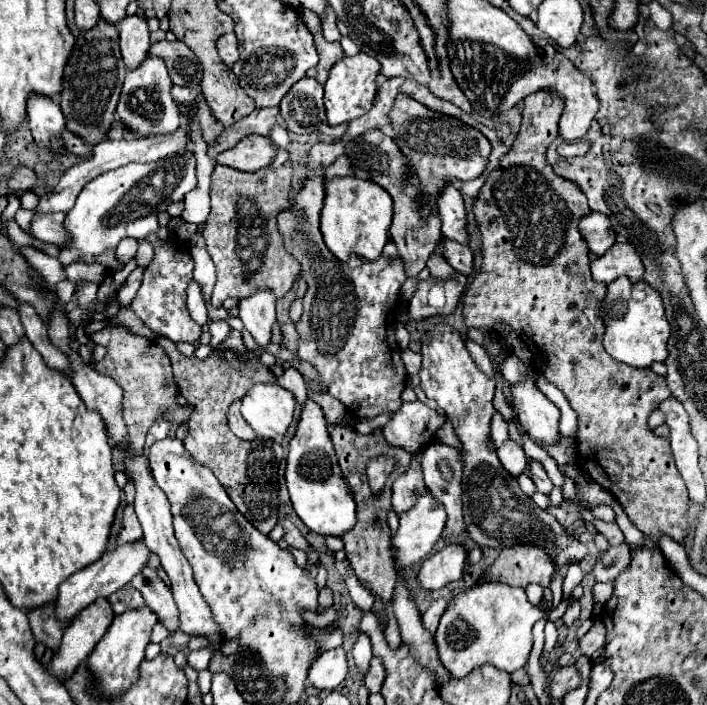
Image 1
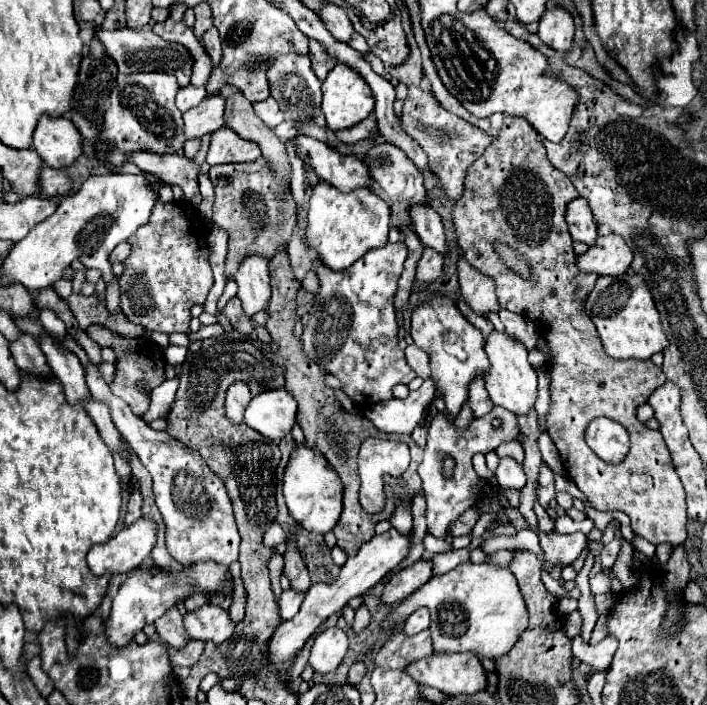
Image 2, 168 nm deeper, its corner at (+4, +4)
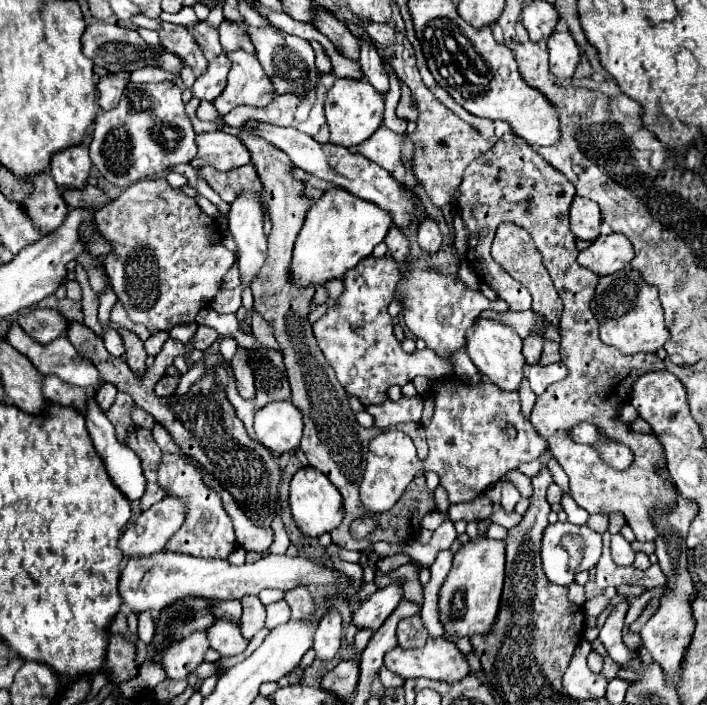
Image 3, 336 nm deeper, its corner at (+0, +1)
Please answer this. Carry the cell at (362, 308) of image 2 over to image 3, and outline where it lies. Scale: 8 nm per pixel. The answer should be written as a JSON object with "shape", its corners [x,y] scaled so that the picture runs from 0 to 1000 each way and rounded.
{"shape":[[[552,360],[540,366],[515,366],[506,380],[487,389],[484,400],[487,414],[478,420],[475,431],[441,460],[441,465],[455,502],[475,525],[475,533],[492,559],[506,562],[515,576],[523,576],[549,567],[546,556],[552,548],[571,548],[588,533],[634,536],[639,530],[639,516],[634,511],[622,511],[607,494],[574,502],[560,482],[549,431],[560,420],[566,380]]]}

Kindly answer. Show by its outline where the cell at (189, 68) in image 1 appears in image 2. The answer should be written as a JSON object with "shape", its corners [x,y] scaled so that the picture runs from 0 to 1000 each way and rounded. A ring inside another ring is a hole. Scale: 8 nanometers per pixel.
{"shape":[[[164,41],[164,44],[139,44],[136,47],[141,61],[147,64],[153,81],[164,87],[164,95],[170,104],[195,104],[195,101],[226,101],[246,106],[252,112],[255,123],[269,121],[269,106],[272,106],[272,81],[263,72],[263,67],[252,61],[232,58],[223,52],[215,41]],[[235,92],[240,92],[235,98]]]}

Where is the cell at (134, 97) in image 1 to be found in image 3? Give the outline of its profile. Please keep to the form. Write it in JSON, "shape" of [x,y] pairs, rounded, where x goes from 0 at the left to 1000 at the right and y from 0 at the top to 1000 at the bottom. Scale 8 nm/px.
{"shape":[[[249,116],[181,119],[167,150],[136,167],[133,196],[127,201],[127,227],[141,247],[164,264],[187,264],[249,233],[266,233],[277,224],[277,190],[260,159],[257,128]]]}

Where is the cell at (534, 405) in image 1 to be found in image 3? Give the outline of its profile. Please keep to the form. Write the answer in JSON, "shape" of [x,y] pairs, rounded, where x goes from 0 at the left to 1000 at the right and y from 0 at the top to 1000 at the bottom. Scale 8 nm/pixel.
{"shape":[[[676,454],[668,471],[662,474],[659,499],[668,508],[670,519],[679,525],[679,530],[685,530],[699,548],[716,556],[736,550],[741,539],[744,511],[738,502],[738,479],[727,471],[727,465],[707,457],[696,457],[696,454]]]}

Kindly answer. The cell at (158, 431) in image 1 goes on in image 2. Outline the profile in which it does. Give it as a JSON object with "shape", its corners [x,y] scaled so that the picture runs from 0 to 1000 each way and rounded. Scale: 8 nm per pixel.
{"shape":[[[246,535],[246,538],[235,538],[226,549],[215,552],[215,572],[212,572],[212,580],[204,586],[207,600],[235,589],[235,583],[240,580],[238,574],[243,574],[243,569],[246,569],[246,557],[252,552],[252,543],[255,543],[252,535]]]}

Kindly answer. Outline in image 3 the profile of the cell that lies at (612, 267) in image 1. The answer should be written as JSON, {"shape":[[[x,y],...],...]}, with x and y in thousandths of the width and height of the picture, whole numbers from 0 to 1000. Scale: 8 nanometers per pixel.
{"shape":[[[866,329],[860,335],[846,335],[832,355],[823,355],[818,360],[818,374],[846,391],[860,391],[883,383],[894,372],[894,363],[891,340]]]}

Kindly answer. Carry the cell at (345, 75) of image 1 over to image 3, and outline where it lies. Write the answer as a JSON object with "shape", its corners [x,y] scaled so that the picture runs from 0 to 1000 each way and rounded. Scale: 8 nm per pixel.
{"shape":[[[475,111],[472,122],[461,133],[458,156],[461,156],[464,182],[467,182],[467,201],[495,210],[495,207],[504,207],[504,204],[515,201],[518,196],[523,196],[526,187],[532,187],[532,182],[540,176],[543,142],[526,125],[526,119],[521,119],[521,113]]]}

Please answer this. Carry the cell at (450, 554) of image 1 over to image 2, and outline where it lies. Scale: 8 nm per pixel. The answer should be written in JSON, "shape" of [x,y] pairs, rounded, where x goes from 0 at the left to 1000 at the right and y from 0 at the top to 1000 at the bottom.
{"shape":[[[588,796],[586,801],[566,807],[552,818],[549,830],[540,838],[537,852],[543,858],[560,858],[571,847],[577,847],[577,841],[586,841],[591,833],[597,833],[608,818],[611,818],[611,799]]]}

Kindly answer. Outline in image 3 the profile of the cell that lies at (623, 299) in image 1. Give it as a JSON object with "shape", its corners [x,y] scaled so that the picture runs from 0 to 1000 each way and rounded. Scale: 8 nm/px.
{"shape":[[[885,380],[871,389],[851,391],[843,406],[835,440],[849,460],[849,482],[860,491],[868,491],[880,502],[925,502],[948,479],[948,471],[939,460],[939,440],[934,434],[928,406],[911,400],[905,386],[900,383]]]}

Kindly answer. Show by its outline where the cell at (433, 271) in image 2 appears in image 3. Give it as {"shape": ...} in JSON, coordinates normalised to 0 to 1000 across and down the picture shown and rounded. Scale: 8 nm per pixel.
{"shape":[[[603,309],[603,315],[591,323],[591,346],[605,360],[614,360],[622,355],[625,332],[622,332],[622,326],[611,309]]]}

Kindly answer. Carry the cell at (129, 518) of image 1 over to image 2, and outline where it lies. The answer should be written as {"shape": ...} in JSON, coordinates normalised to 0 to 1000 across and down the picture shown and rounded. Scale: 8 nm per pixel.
{"shape":[[[190,696],[184,702],[181,711],[181,728],[178,728],[178,745],[184,745],[187,739],[195,739],[201,733],[201,716],[204,716],[204,705],[198,696]]]}

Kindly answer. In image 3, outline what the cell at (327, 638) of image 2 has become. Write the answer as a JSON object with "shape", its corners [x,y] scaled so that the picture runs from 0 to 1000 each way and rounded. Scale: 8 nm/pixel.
{"shape":[[[478,865],[464,868],[444,902],[444,922],[453,936],[472,936],[484,913],[484,877]]]}

